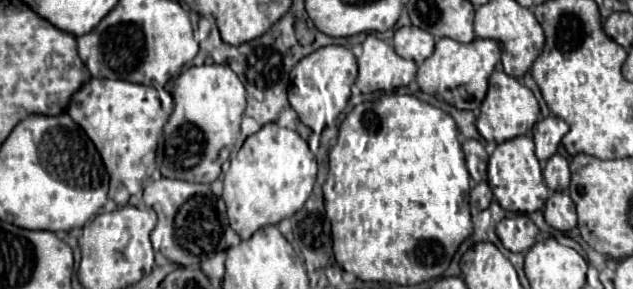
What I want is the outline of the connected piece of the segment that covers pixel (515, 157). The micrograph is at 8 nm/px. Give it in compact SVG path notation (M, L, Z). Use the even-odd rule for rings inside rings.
M521 135L509 141L503 141L497 145L493 155L489 157L487 167L487 185L491 187L493 199L497 200L499 205L505 211L513 213L533 213L541 209L549 197L549 189L543 183L541 177L541 165L535 157L533 151L533 137L531 135Z

